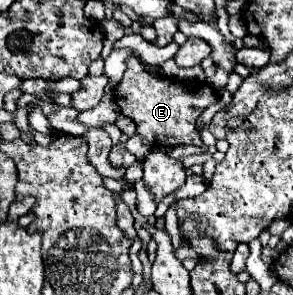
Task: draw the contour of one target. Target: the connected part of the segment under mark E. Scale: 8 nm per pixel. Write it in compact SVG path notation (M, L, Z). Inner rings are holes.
M138 59L128 61L128 69L114 89L114 101L120 107L120 113L130 117L136 127L138 135L144 137L152 147L176 147L176 145L202 145L202 139L196 131L196 119L200 113L216 103L216 91L206 83L174 83L166 77L152 75L142 69Z

